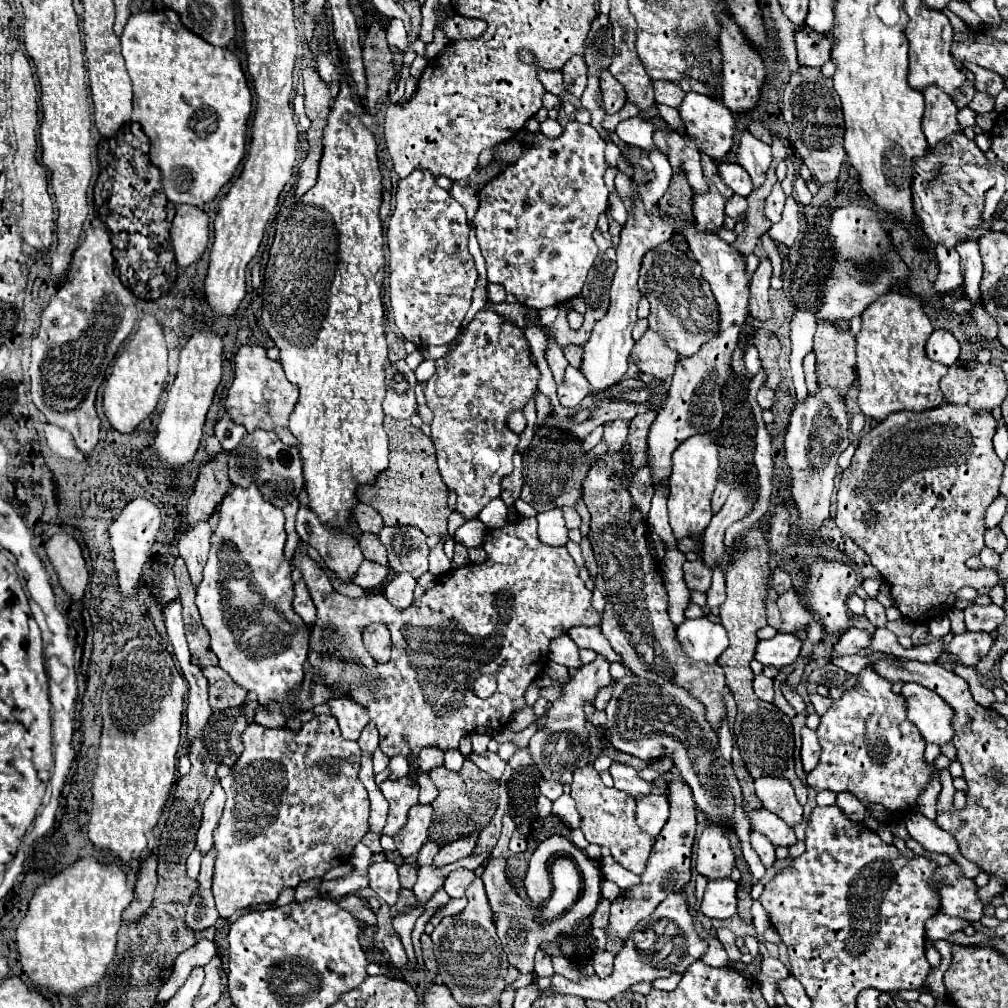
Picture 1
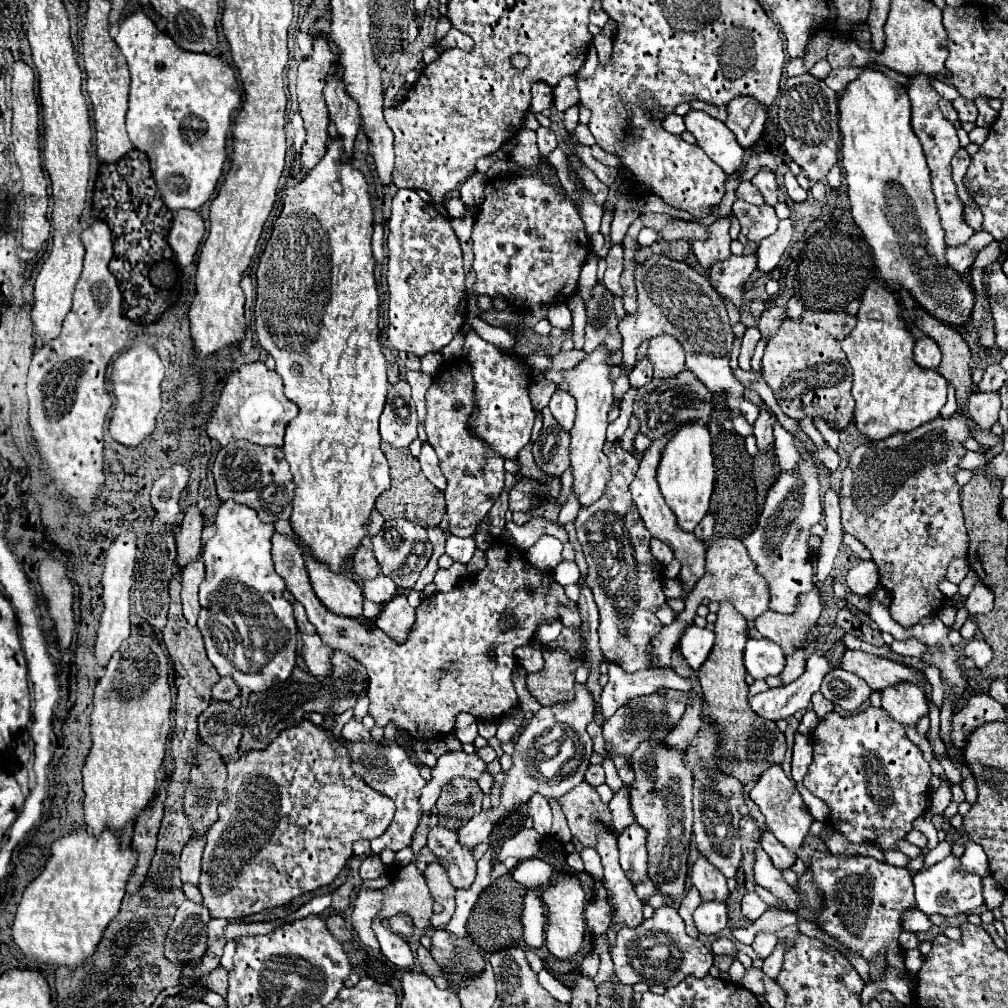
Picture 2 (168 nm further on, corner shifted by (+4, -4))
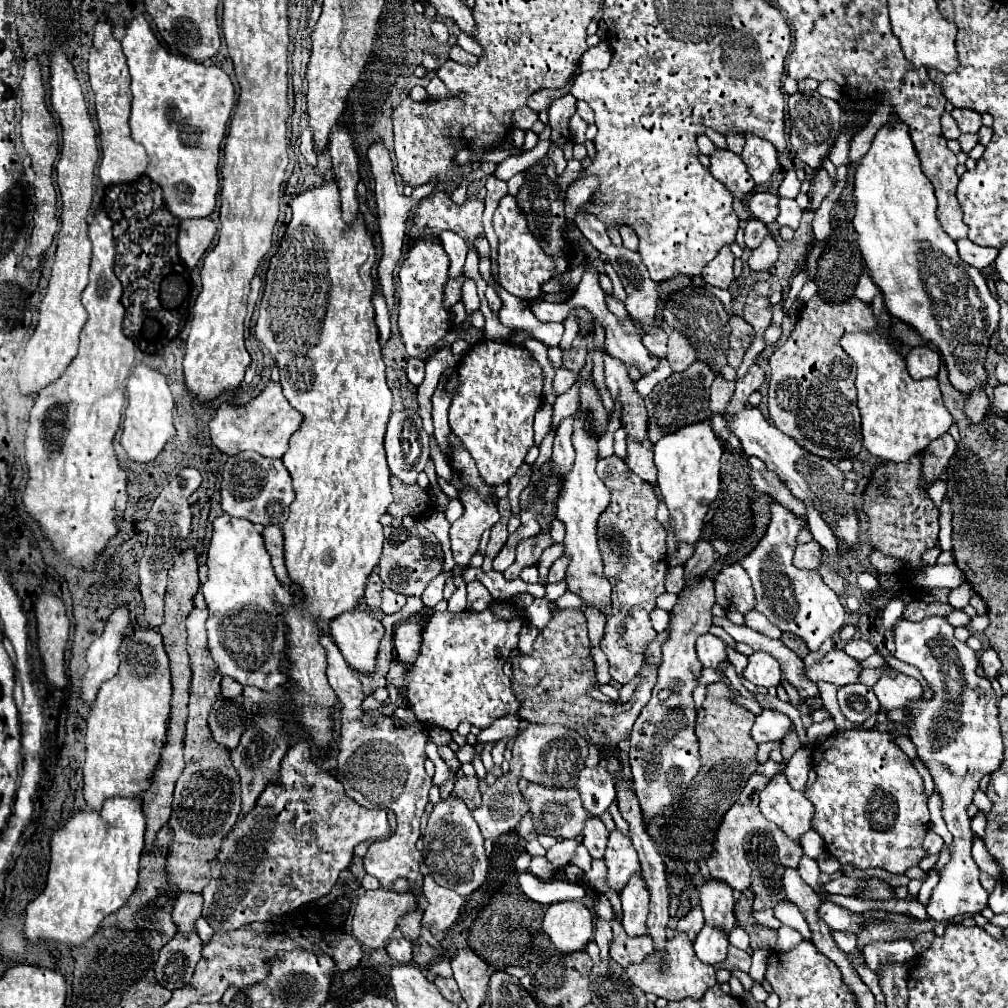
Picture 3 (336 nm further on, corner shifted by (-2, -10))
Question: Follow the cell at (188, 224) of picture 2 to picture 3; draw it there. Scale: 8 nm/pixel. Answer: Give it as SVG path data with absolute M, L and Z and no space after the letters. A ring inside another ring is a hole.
M198 218L198 220L182 220L180 232L176 238L178 254L184 260L188 268L194 268L206 248L210 246L212 238L216 234L216 226L210 218Z

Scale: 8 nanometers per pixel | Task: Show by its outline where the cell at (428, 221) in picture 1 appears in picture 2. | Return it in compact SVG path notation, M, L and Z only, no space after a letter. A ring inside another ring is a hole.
M398 190L392 198L388 226L388 342L416 356L438 352L460 332L468 316L458 238L450 218L442 218L414 190Z

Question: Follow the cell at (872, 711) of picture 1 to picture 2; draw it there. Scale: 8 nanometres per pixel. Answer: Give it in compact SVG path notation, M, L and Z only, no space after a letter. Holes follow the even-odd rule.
M868 708L866 712L848 718L832 712L812 732L812 746L814 758L808 774L804 776L804 786L830 808L826 820L828 826L832 826L852 844L868 842L882 852L896 850L896 842L902 840L906 832L912 830L914 820L918 820L928 810L928 782L932 776L922 750L906 738L902 724L892 720L882 708Z

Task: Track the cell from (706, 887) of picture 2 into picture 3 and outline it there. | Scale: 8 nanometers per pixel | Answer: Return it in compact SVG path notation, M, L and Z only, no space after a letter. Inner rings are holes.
M708 878L704 884L700 884L700 906L704 910L706 924L712 926L722 926L724 930L734 928L734 896L730 884L718 880L718 878Z

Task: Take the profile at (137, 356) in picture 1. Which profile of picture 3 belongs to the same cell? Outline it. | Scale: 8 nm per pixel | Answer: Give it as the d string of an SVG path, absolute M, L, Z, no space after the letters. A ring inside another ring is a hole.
M138 364L128 378L128 408L124 412L120 438L120 444L124 446L130 460L150 462L160 454L164 444L176 434L172 424L172 410L174 398L170 394L166 376L146 364Z

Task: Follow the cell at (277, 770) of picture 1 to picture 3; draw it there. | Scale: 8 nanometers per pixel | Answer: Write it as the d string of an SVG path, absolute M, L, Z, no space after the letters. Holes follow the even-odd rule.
M308 738L294 744L280 764L280 780L270 782L258 796L254 808L238 816L216 860L210 864L210 882L204 888L202 916L214 930L236 930L252 922L266 922L272 916L286 914L298 906L326 896L342 870L354 858L354 846L364 840L382 840L390 836L386 810L368 810L346 796L340 780L316 764Z

